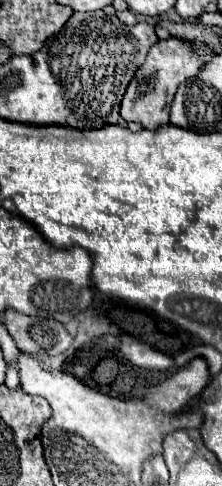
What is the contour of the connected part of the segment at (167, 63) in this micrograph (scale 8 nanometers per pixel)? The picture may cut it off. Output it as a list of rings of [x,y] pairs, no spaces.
[[[170,36],[168,40],[158,40],[152,48],[150,54],[146,56],[146,62],[138,68],[138,74],[130,80],[130,86],[126,88],[126,94],[122,98],[120,106],[120,116],[124,122],[138,122],[148,130],[158,130],[160,126],[168,124],[168,108],[170,102],[178,90],[178,86],[188,80],[190,76],[198,74],[206,62],[202,62],[190,44],[184,42],[184,38]]]

